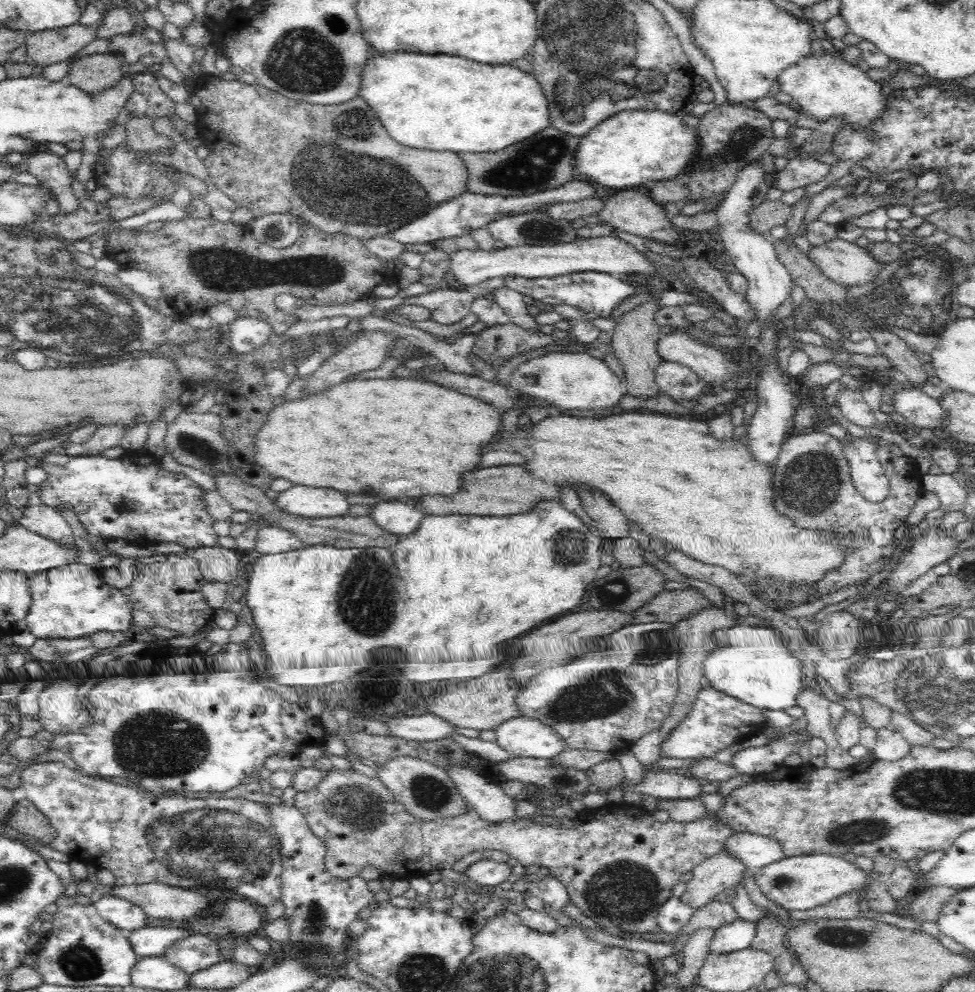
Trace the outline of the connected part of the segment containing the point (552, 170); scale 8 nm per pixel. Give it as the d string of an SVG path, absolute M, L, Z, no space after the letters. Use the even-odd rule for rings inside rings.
M546 128L538 136L520 140L514 146L506 146L500 152L484 152L484 154L462 152L458 157L462 159L468 180L466 180L466 191L484 196L530 196L562 186L565 182L571 181L574 176L572 169L572 158L576 154L581 138L571 134L558 131L556 128ZM542 136L554 140L546 154L542 152Z

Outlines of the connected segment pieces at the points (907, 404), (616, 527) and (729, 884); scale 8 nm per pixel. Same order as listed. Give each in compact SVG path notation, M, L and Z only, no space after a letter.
M898 390L891 402L894 412L919 430L939 428L947 420L938 399L931 398L920 390Z
M580 488L578 490L579 500L584 512L591 518L593 532L600 538L608 540L621 539L629 536L629 524L626 515L606 499L606 495Z
M726 850L721 851L692 870L692 879L686 884L680 900L694 912L702 910L706 904L742 882L741 875L745 870L744 864L735 860Z

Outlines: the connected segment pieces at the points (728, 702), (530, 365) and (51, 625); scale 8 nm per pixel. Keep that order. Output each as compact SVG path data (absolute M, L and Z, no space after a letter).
M707 687L698 693L692 708L678 722L678 726L674 726L668 732L668 736L664 737L660 744L660 756L682 760L712 757L714 752L728 748L736 742L736 739L744 738L762 722L764 722L764 717L758 707L746 704L726 693L718 692L718 689Z
M551 352L532 358L513 372L510 385L517 394L542 398L561 409L608 410L626 394L623 383L602 360L587 354Z
M72 562L35 572L29 578L28 590L32 600L25 622L27 630L38 639L82 638L102 630L126 634L133 624L128 597L104 583L96 566Z

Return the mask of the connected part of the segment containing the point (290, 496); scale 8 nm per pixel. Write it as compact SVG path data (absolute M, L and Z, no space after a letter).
M292 486L278 495L274 505L288 515L307 519L342 516L348 513L348 502L344 494L330 488Z

